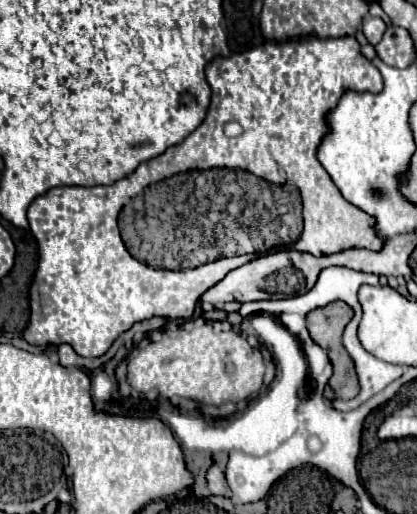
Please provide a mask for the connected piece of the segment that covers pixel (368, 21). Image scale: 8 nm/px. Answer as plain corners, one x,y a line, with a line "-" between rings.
365,17
365,21
363,21
363,33
371,45
377,45
381,41
385,29
387,29
387,25
379,17

